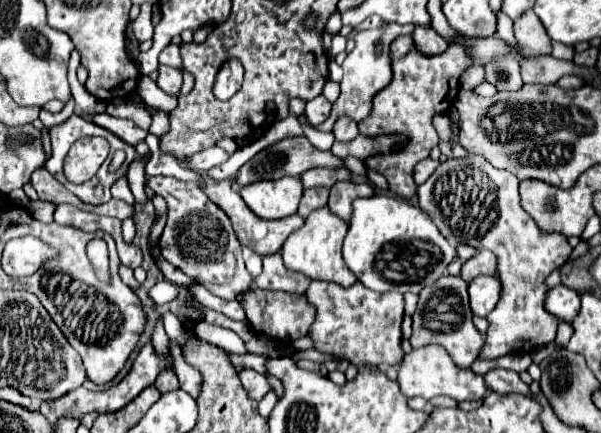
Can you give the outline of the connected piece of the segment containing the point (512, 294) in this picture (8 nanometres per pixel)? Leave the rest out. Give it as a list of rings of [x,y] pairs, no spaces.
[[[468,154],[468,158],[448,158],[418,186],[418,204],[452,246],[468,244],[488,248],[498,260],[502,294],[498,306],[486,318],[490,326],[480,358],[498,358],[512,352],[530,354],[538,346],[552,342],[558,320],[544,312],[544,280],[556,266],[570,258],[572,246],[568,238],[558,232],[542,232],[532,216],[524,212],[520,206],[518,178],[508,170],[494,168],[476,154]]]

